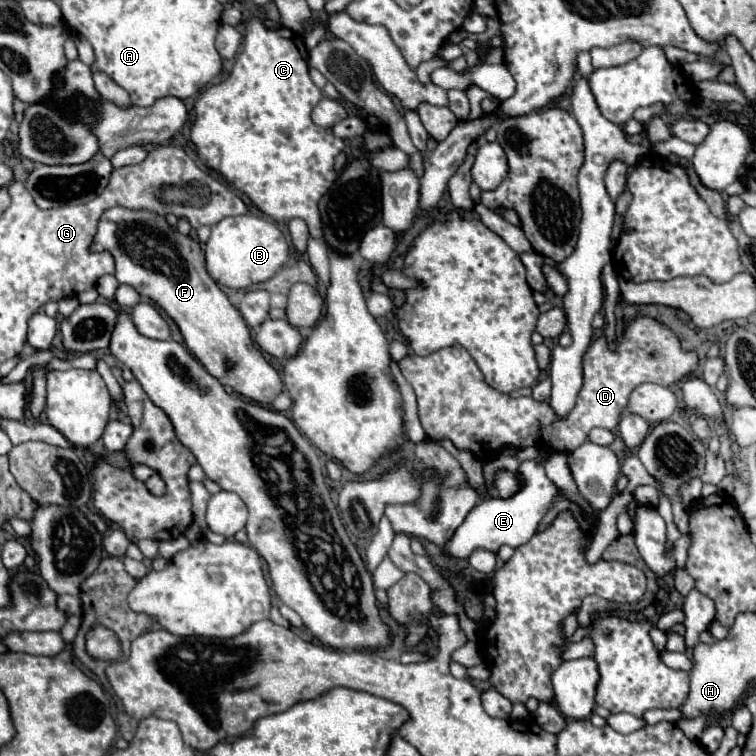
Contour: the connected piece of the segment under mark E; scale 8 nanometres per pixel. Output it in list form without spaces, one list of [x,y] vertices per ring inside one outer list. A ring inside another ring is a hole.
[[[536,460],[522,462],[518,472],[522,474],[524,490],[520,490],[520,494],[514,494],[508,500],[500,500],[500,498],[480,500],[470,510],[470,514],[466,516],[462,526],[456,530],[452,540],[446,544],[448,554],[452,554],[454,558],[468,558],[468,554],[476,548],[486,548],[486,550],[494,550],[494,552],[498,552],[498,548],[502,544],[518,548],[536,534],[538,522],[544,518],[544,514],[550,510],[550,506],[556,498],[556,486],[552,486],[552,482],[548,482],[548,478],[544,474],[544,466]]]

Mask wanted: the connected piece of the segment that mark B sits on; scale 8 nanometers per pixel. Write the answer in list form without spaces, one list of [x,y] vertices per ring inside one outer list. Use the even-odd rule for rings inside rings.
[[[242,214],[224,218],[216,226],[212,226],[204,254],[206,268],[218,284],[228,288],[246,288],[272,278],[286,264],[288,244],[274,222],[264,220],[256,214]]]

